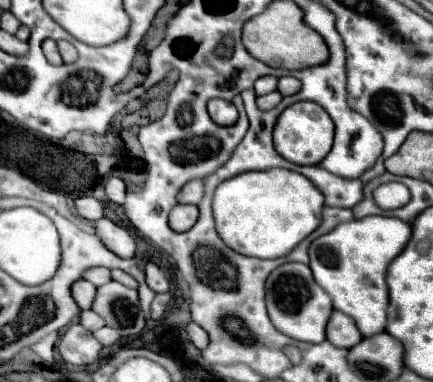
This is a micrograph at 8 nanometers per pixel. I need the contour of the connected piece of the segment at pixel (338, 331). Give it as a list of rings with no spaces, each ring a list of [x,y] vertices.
[[[332,312],[328,320],[328,330],[326,330],[326,340],[330,344],[336,344],[336,348],[352,348],[362,340],[362,334],[358,332],[354,320],[342,312]]]

